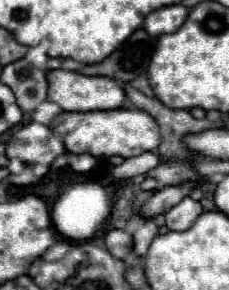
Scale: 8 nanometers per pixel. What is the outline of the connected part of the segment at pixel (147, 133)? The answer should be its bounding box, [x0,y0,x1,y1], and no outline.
[51,108,161,156]

